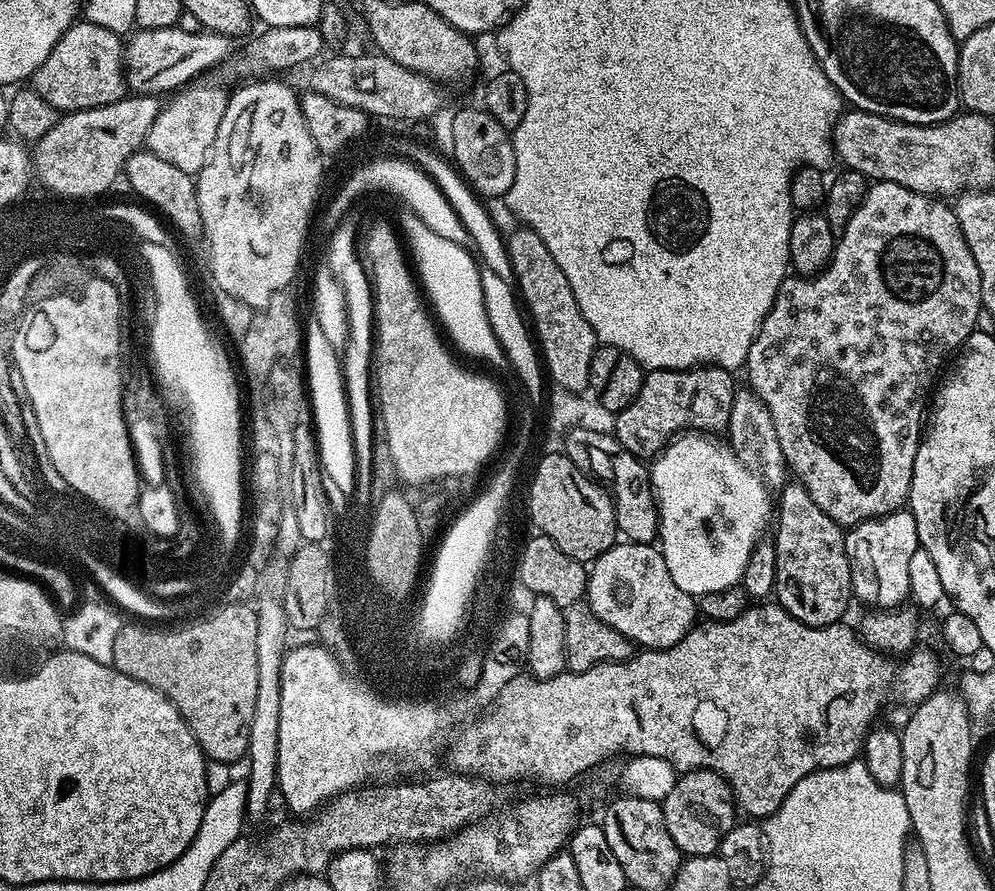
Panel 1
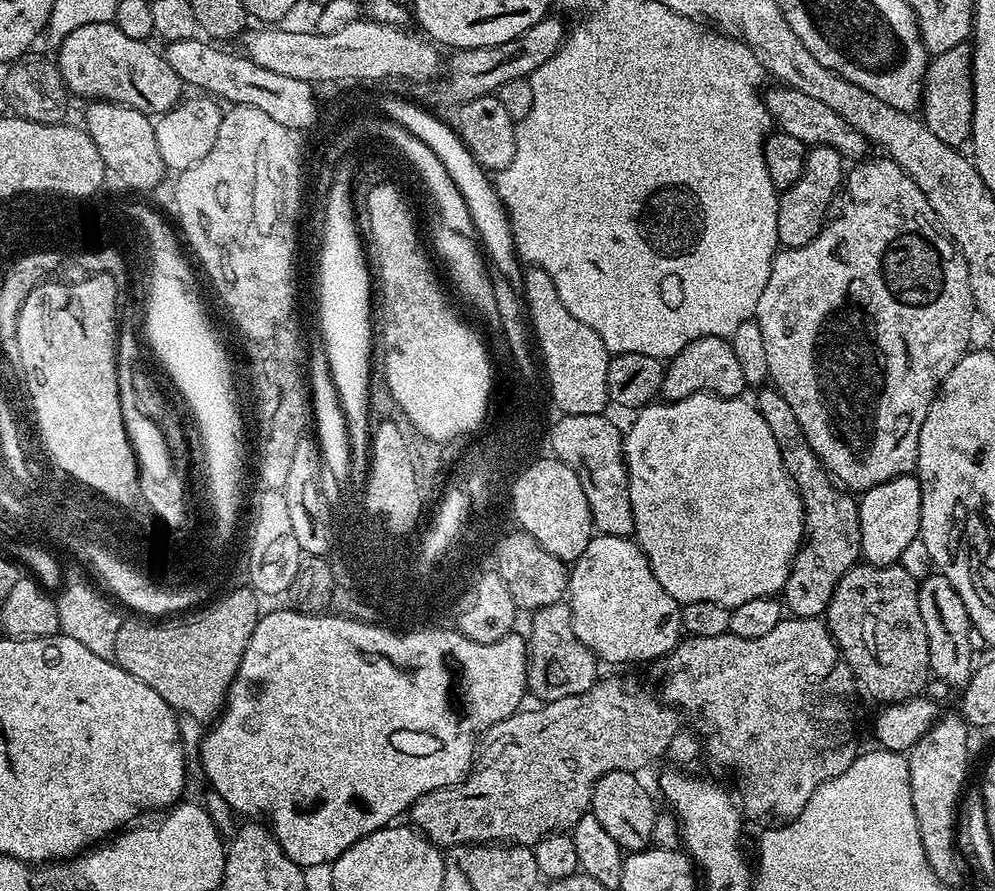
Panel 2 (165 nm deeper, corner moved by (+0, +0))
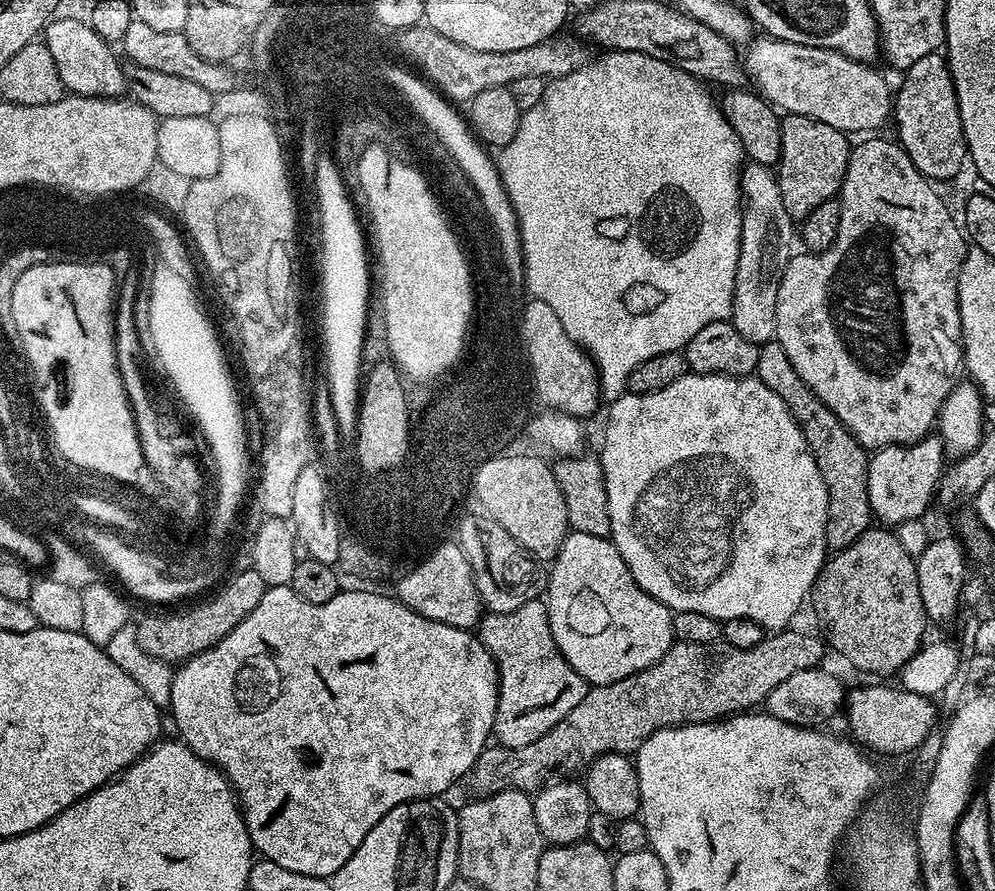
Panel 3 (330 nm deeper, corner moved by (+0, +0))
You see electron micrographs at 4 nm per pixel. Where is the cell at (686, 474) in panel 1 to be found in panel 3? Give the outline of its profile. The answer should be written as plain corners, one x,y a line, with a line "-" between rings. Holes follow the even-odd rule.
689,374
670,382
666,390
654,394
625,394
611,401
608,425
602,428
602,443
598,459
606,482
606,502
610,506
610,537
612,544
622,554
634,582
646,590
658,602
671,608
673,613
694,610
694,614
710,614
718,621
734,618
750,618
765,630
784,630
796,616
800,607
805,607
814,582
818,578
826,559
826,518
828,517
828,495
826,482
818,470
814,454
794,422
786,402
770,390
762,381
752,376
698,376

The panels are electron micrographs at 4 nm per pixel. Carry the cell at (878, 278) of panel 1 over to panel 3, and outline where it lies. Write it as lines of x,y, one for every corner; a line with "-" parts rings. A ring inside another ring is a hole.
895,139
892,140
864,140
858,143
852,149
852,157
848,159
848,173
844,176
844,184
840,187
838,199
840,201
840,221
838,222
838,234
834,238
834,242
825,250
825,252
817,252
815,254
803,254
804,256
793,255
789,259
787,266
782,274
782,282
778,286
778,306
776,307
776,339
775,343
782,346
782,350
786,352
786,358
790,358
790,366
794,366
794,370
798,370
798,378
802,378
802,382
806,382
806,386
810,386
810,390
814,390
814,394
822,401
827,408
835,414
842,422
842,426
846,426
846,430
850,430
850,434
860,443
865,450
879,450
888,447
890,444
913,444
919,440
923,440
925,436
933,431
934,425
937,423
940,415
940,408
946,402
946,398
952,393
958,381
962,376
962,365
964,362
964,346
960,338
960,311
958,310
958,274
960,267
964,261
966,251
966,237
962,231
961,225
952,217
950,209
944,205
944,200
935,192
933,181
927,180
914,166
914,162
910,162
910,158
900,147

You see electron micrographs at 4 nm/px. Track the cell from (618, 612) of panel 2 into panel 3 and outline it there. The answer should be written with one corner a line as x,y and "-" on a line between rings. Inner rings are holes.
569,531
546,576
546,603
548,625
558,650
589,686
613,684
646,670
661,660
674,643
672,609
646,594
646,590
634,582
622,554
618,554
611,539
602,536

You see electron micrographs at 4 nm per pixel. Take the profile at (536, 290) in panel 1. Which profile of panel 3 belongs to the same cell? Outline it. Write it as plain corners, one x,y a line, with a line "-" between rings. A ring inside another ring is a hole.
535,298
529,301
524,312
519,313
518,319
525,323
525,336
531,349
533,364
536,365
536,378
544,400
569,414
587,414
594,406
600,408
600,373
596,363
580,345
573,342
570,334
566,334
558,314
554,314
554,310
546,306
546,302

